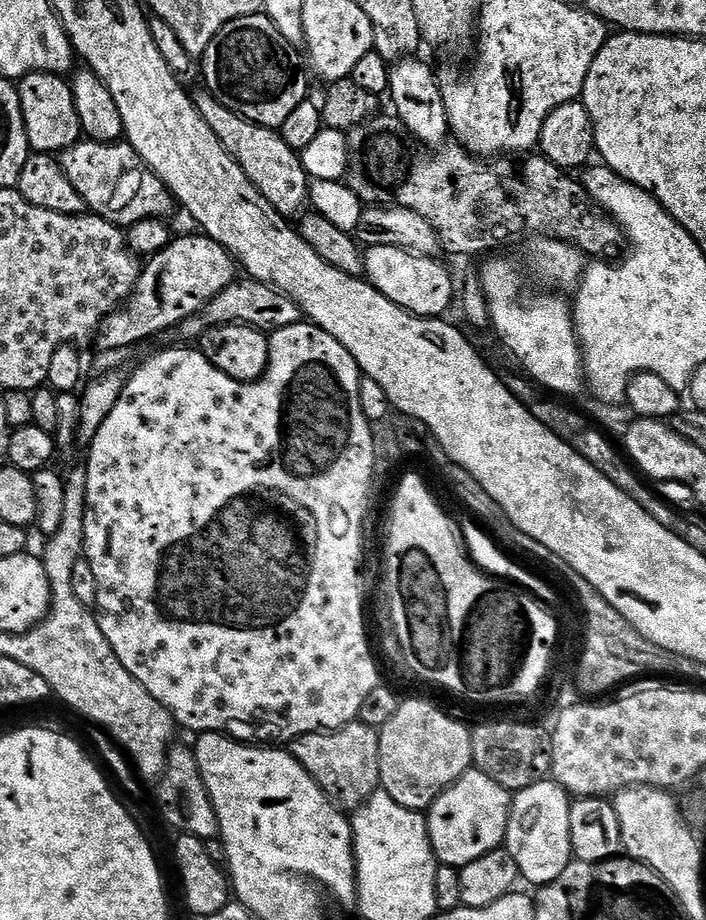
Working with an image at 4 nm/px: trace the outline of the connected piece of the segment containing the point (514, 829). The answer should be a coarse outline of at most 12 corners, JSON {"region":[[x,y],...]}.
{"region":[[563,784],[512,796],[506,851],[526,881],[573,863]]}

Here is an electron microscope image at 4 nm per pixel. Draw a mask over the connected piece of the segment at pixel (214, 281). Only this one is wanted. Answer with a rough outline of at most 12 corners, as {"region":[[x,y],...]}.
{"region":[[175,237],[98,329],[108,352],[183,325],[237,279],[232,253]]}

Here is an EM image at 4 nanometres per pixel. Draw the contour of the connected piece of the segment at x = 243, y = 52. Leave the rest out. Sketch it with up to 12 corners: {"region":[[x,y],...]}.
{"region":[[269,16],[222,26],[207,91],[279,130],[308,80]]}

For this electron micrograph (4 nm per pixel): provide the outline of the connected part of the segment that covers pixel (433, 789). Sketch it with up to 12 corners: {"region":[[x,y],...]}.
{"region":[[426,698],[379,729],[380,788],[424,812],[473,767]]}

